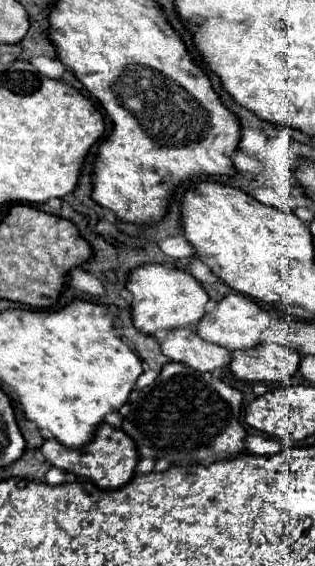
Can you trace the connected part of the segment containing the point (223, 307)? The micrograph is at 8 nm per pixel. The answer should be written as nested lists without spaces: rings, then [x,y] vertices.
[[[231,293],[223,301],[217,303],[215,313],[207,313],[201,319],[201,323],[195,327],[195,333],[209,343],[221,345],[229,351],[239,351],[239,349],[259,347],[263,343],[263,331],[269,329],[269,323],[271,323],[271,315],[265,309],[261,309],[261,305],[257,305],[249,297]]]

